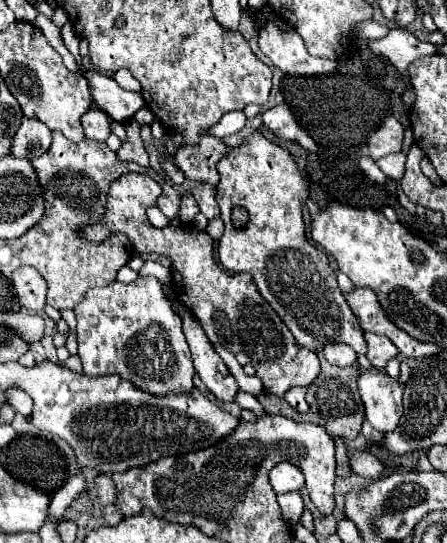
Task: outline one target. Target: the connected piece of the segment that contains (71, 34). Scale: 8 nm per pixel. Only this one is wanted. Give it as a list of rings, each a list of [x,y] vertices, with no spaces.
[[[66,24],[61,28],[61,37],[67,49],[75,56],[81,74],[85,76],[86,70],[82,66],[81,57],[79,54],[79,44],[81,39],[80,36],[75,32],[72,24],[70,24],[70,26]]]

